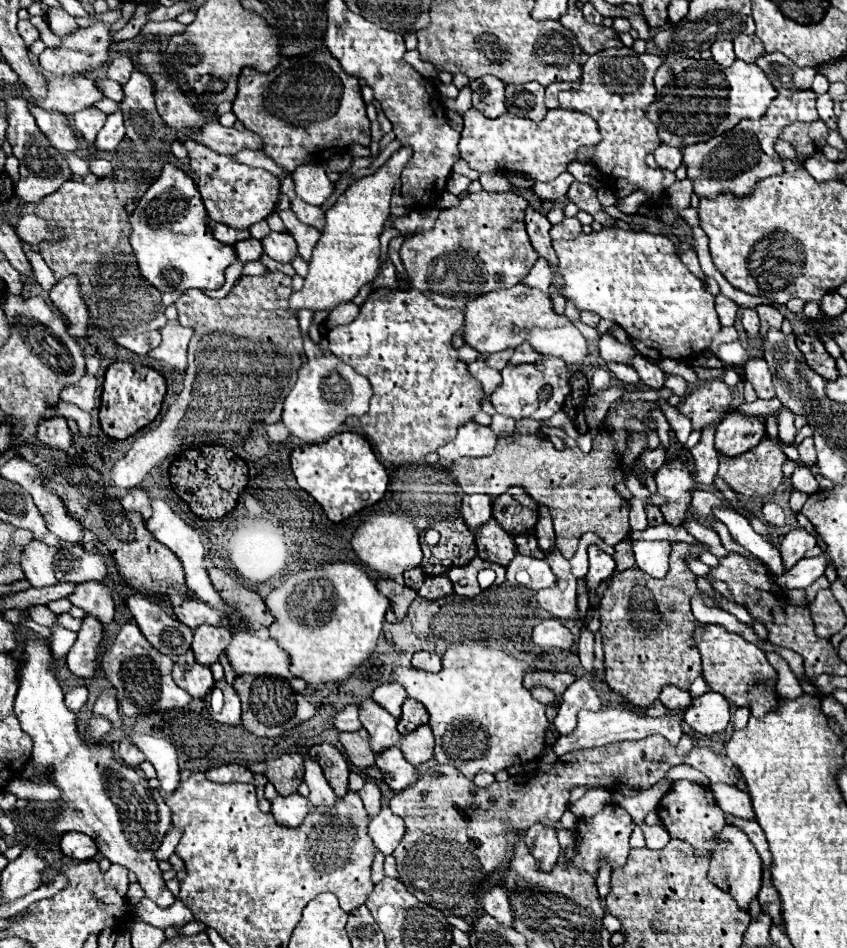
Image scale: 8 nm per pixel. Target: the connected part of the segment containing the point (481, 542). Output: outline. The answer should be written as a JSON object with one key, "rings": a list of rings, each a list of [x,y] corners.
{"rings":[[[494,518],[476,530],[476,548],[480,558],[500,566],[508,566],[510,560],[518,554],[514,538]]]}

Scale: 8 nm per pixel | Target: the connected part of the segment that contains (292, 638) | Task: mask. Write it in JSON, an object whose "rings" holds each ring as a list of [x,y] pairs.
{"rings":[[[336,562],[314,570],[302,570],[298,574],[292,574],[282,586],[274,588],[270,596],[266,598],[266,606],[274,616],[270,630],[270,636],[280,644],[280,648],[290,658],[290,672],[304,680],[308,686],[316,688],[320,684],[340,684],[352,672],[364,664],[378,642],[378,636],[382,632],[386,610],[390,608],[390,602],[386,596],[382,596],[374,582],[368,578],[364,570],[360,570],[354,564],[348,562]]]}

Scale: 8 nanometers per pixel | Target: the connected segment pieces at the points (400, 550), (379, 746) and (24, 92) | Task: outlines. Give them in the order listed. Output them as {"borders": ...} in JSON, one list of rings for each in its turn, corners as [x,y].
{"borders":[[[[374,514],[354,534],[352,548],[358,558],[386,578],[398,578],[406,570],[420,566],[422,550],[418,544],[418,528],[398,514]]],[[[364,700],[360,704],[360,722],[370,734],[370,746],[376,754],[400,744],[402,734],[396,730],[396,720],[374,700]]],[[[78,74],[78,76],[54,76],[46,82],[46,96],[34,98],[26,84],[6,84],[2,86],[4,92],[10,92],[14,96],[22,96],[26,102],[36,104],[46,110],[58,110],[66,116],[72,112],[90,108],[94,102],[102,98],[102,92],[94,86],[94,80],[90,76]]]]}

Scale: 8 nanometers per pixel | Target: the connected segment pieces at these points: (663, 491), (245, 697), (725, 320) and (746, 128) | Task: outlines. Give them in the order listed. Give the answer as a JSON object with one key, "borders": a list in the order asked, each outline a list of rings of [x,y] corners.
{"borders":[[[[680,462],[664,464],[656,472],[656,486],[656,492],[668,500],[660,506],[666,524],[682,526],[686,520],[686,508],[690,506],[690,490],[694,488],[694,480],[688,468]]],[[[238,676],[234,682],[234,690],[242,700],[242,726],[254,736],[276,738],[286,730],[310,720],[314,716],[314,706],[296,690],[292,690],[286,678],[278,676]]],[[[718,294],[716,296],[716,312],[718,312],[718,318],[720,318],[722,326],[732,326],[734,318],[736,318],[736,312],[738,312],[738,304],[734,300],[726,298],[724,294]]],[[[796,90],[790,98],[778,96],[768,106],[766,114],[758,120],[742,120],[730,132],[720,134],[708,142],[700,142],[694,146],[686,146],[682,150],[684,164],[688,168],[688,180],[694,184],[694,192],[700,198],[716,198],[722,192],[730,192],[736,198],[748,196],[754,186],[772,174],[784,172],[784,162],[774,152],[774,144],[778,142],[778,134],[784,126],[800,120],[812,122],[818,118],[816,112],[816,92],[812,90]]]]}

